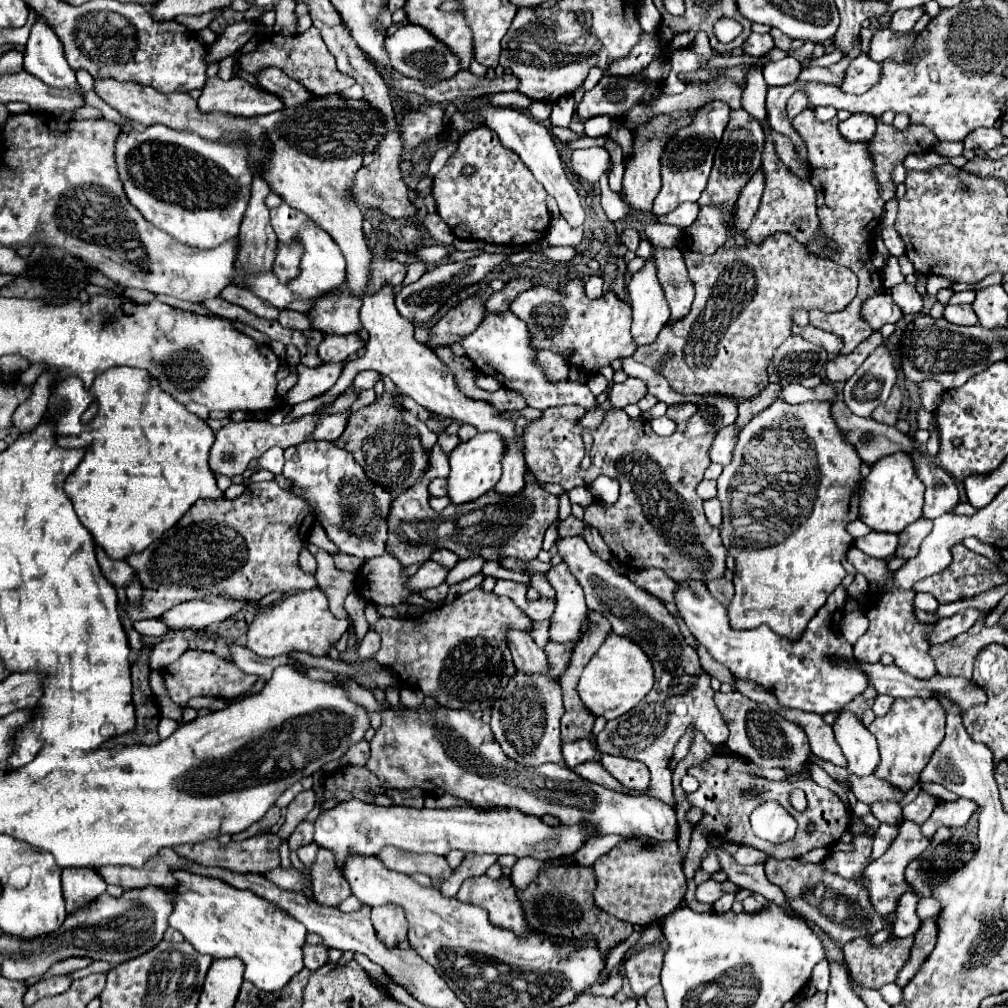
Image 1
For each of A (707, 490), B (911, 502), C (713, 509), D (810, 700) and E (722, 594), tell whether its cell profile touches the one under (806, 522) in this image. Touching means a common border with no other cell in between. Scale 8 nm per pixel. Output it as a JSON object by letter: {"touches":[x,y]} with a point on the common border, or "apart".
{"A":{"touches":[716,487]},"B":{"touches":[858,499]},"C":{"touches":[721,510]},"D":{"touches":[772,629]},"E":{"touches":[733,594]}}

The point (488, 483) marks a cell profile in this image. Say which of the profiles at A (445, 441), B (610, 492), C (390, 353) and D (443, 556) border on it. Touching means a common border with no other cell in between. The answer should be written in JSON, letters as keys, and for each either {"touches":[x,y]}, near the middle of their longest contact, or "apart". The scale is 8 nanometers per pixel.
{"A":{"touches":[453,448]},"B":"apart","C":{"touches":[502,453]},"D":"apart"}

